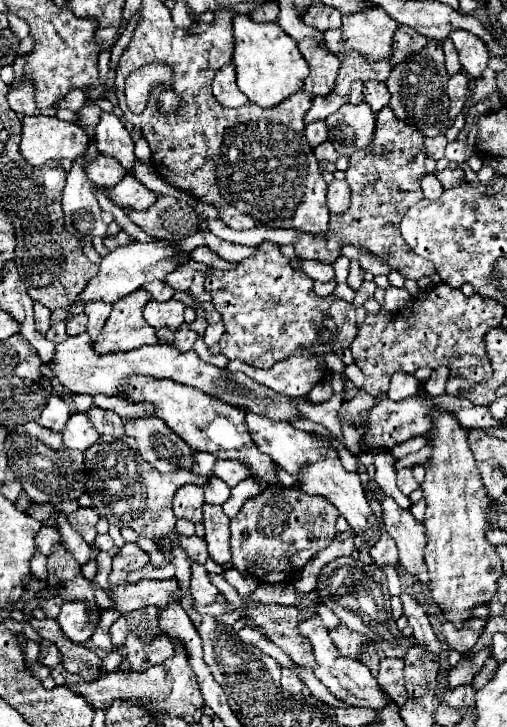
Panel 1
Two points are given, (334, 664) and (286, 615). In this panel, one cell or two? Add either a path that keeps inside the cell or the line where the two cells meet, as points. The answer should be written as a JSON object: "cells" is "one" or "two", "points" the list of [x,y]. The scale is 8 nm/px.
{"cells":"two","points":[[314,671],[315,667],[317,667],[314,649],[308,638],[300,632],[299,625],[318,615]]}

